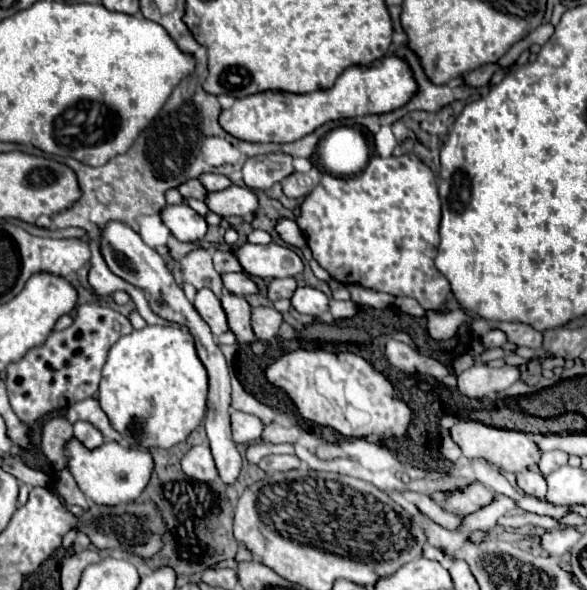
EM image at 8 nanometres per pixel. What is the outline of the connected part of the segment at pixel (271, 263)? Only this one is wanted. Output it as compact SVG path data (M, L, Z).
M244 243L236 249L236 255L244 271L252 277L296 277L302 273L302 259L294 249L270 243L270 245L252 245Z

